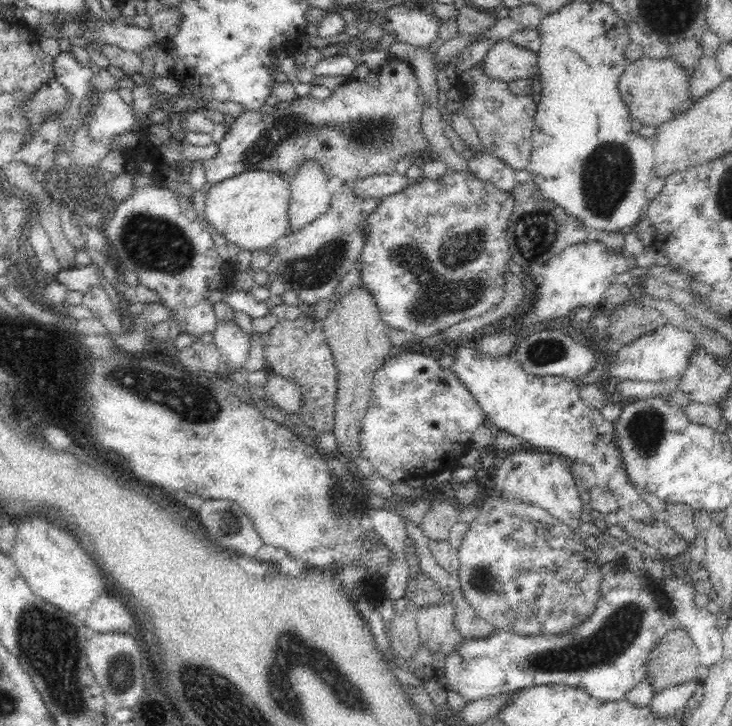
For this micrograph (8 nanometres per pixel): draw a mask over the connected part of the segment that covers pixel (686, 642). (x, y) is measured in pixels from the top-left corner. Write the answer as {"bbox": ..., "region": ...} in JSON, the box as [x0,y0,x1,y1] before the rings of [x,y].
{"bbox":[647,626,699,693],"region":[[[676,626],[654,647],[648,664],[647,680],[658,693],[696,680],[699,665],[696,643],[686,628]]]}

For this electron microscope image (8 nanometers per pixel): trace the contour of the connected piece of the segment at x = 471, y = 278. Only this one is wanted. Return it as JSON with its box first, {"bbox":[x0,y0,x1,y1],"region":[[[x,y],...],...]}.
{"bbox":[356,169,516,340],"region":[[[449,169],[445,176],[439,180],[420,178],[414,184],[409,185],[408,188],[404,188],[402,192],[384,197],[381,201],[380,206],[376,208],[376,212],[368,216],[366,222],[362,224],[362,229],[365,230],[365,241],[356,265],[361,270],[360,287],[368,291],[368,293],[372,293],[386,328],[397,328],[406,333],[410,332],[416,339],[421,340],[440,333],[446,328],[462,322],[462,320],[482,316],[484,312],[492,310],[504,298],[506,262],[511,258],[509,244],[507,243],[507,229],[512,210],[514,210],[514,204],[516,204],[515,196],[512,192],[496,189],[494,185],[480,180],[468,170],[454,171]]]}

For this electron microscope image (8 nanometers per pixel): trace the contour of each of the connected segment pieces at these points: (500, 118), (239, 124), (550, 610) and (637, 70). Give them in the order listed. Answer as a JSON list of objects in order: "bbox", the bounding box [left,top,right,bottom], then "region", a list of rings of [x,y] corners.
[{"bbox":[462,62,537,171],"region":[[[481,62],[472,67],[462,78],[466,80],[466,76],[474,78],[476,92],[462,96],[464,113],[471,120],[473,127],[478,130],[478,137],[486,151],[514,171],[527,170],[533,148],[531,138],[537,113],[537,106],[532,96],[512,94],[506,82],[488,78],[483,73]]]},{"bbox":[203,56,429,186],"region":[[[392,56],[376,72],[378,80],[375,83],[348,79],[346,84],[331,91],[331,95],[323,100],[309,94],[300,96],[286,108],[275,107],[270,114],[244,110],[228,126],[224,138],[217,141],[217,156],[203,162],[206,182],[214,186],[247,171],[265,171],[289,177],[305,161],[316,161],[322,165],[326,177],[334,184],[341,184],[373,175],[394,174],[397,162],[404,156],[410,155],[416,160],[427,156],[429,139],[422,131],[425,98],[411,64]]]},{"bbox":[456,490,601,636],"region":[[[494,490],[488,493],[482,501],[482,506],[476,508],[478,516],[473,516],[472,522],[469,523],[469,530],[465,534],[461,545],[457,549],[458,559],[460,559],[460,568],[456,583],[460,585],[465,599],[470,606],[476,611],[480,619],[493,624],[496,630],[506,630],[519,636],[542,636],[564,634],[572,628],[578,628],[580,623],[588,620],[590,613],[596,608],[596,601],[601,597],[599,592],[601,587],[601,565],[596,562],[595,550],[589,549],[584,545],[585,534],[578,530],[573,530],[567,524],[560,522],[556,517],[550,516],[550,513],[531,502],[523,502],[522,500],[504,500],[503,496]]]},{"bbox":[618,57,690,126],"region":[[[642,57],[629,62],[619,76],[618,88],[631,118],[638,118],[643,126],[657,126],[674,117],[690,97],[690,73],[675,60]]]}]

